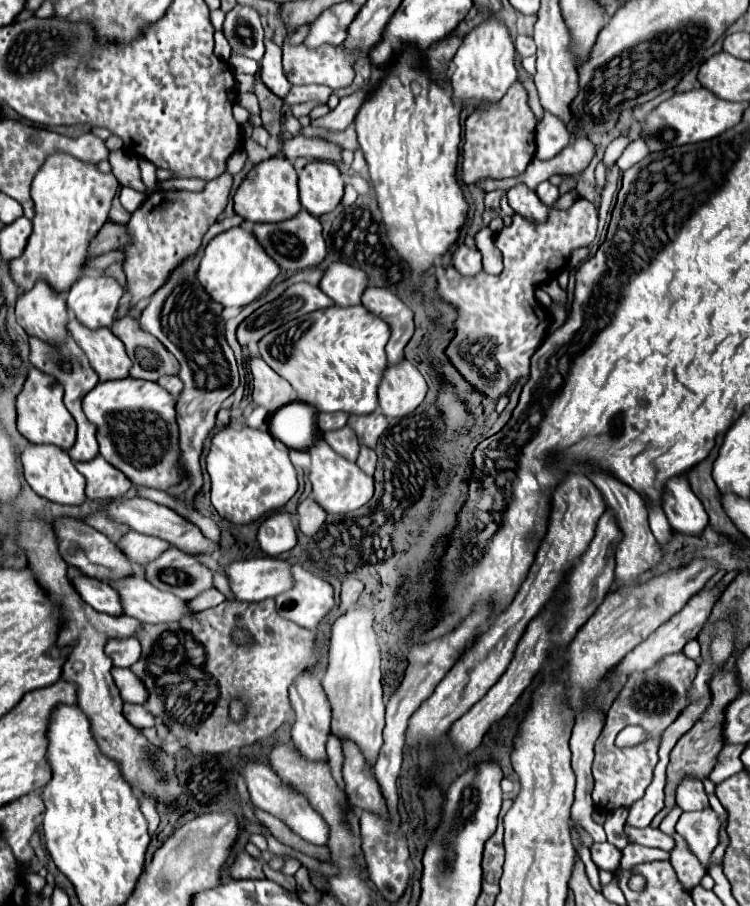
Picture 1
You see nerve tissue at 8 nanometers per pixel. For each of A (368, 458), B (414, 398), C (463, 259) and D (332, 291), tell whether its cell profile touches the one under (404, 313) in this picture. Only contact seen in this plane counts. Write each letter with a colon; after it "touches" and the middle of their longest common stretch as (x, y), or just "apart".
A: apart
B: touches (396, 362)
C: apart
D: touches (362, 294)

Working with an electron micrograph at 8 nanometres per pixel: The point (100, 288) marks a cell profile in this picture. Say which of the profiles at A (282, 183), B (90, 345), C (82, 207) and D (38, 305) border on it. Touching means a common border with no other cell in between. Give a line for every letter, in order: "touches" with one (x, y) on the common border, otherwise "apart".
A: apart
B: touches (88, 326)
C: touches (74, 282)
D: touches (66, 303)

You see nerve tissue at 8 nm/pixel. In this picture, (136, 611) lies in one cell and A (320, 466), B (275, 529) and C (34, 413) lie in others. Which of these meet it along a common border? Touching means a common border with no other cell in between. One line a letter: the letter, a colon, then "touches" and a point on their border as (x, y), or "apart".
A: apart
B: apart
C: apart

